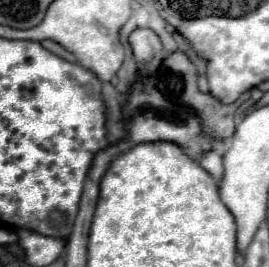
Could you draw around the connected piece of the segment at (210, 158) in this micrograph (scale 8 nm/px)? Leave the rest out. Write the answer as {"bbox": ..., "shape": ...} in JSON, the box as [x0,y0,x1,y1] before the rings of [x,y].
{"bbox":[199,151,223,179],"shape":[[[205,151],[201,157],[199,157],[199,165],[211,173],[215,179],[221,179],[223,175],[223,157],[217,153],[217,151]]]}

